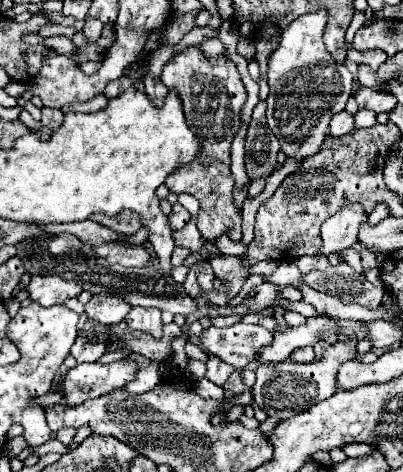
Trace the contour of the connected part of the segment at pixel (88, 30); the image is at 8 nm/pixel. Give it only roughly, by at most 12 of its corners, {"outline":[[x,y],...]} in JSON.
{"outline":[[88,18],[84,24],[84,34],[90,42],[96,42],[102,26],[100,20]]}

